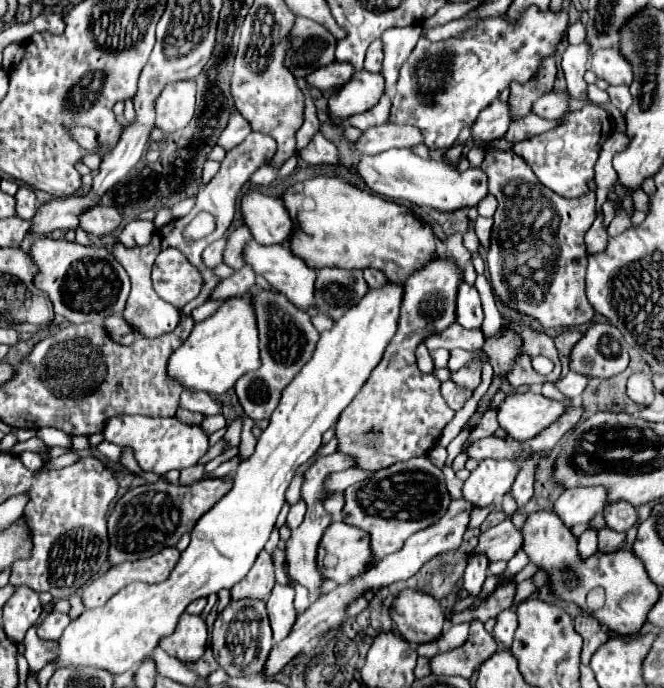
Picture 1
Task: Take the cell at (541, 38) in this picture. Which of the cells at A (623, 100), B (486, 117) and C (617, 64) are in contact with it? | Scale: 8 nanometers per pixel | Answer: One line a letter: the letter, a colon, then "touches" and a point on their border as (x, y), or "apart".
A: apart
B: touches (481, 110)
C: apart

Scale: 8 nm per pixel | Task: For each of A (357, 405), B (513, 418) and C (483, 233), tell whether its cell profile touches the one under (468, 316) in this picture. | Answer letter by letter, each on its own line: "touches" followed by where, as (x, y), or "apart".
A: touches (455, 301)
B: apart
C: apart

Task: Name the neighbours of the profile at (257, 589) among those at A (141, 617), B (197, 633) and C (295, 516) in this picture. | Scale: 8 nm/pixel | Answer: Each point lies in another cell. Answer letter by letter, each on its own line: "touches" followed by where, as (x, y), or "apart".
A: touches (248, 571)
B: apart
C: apart

